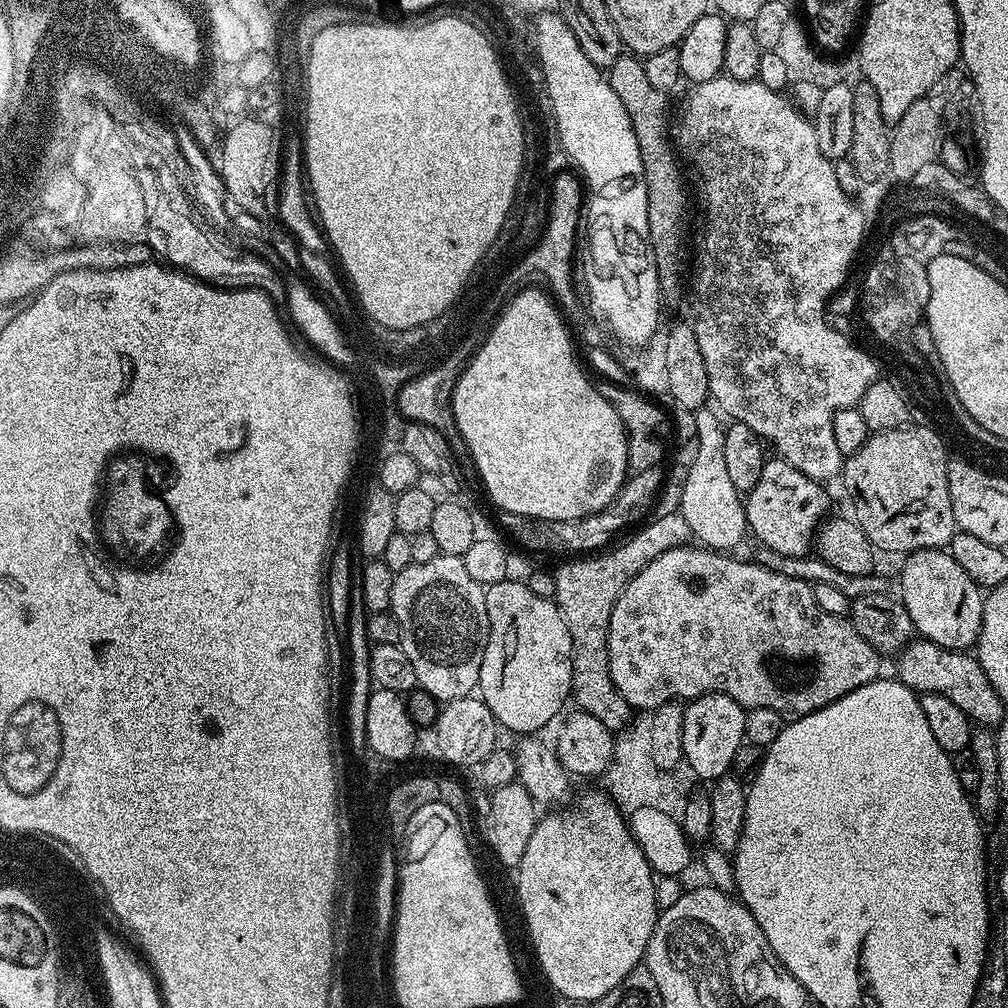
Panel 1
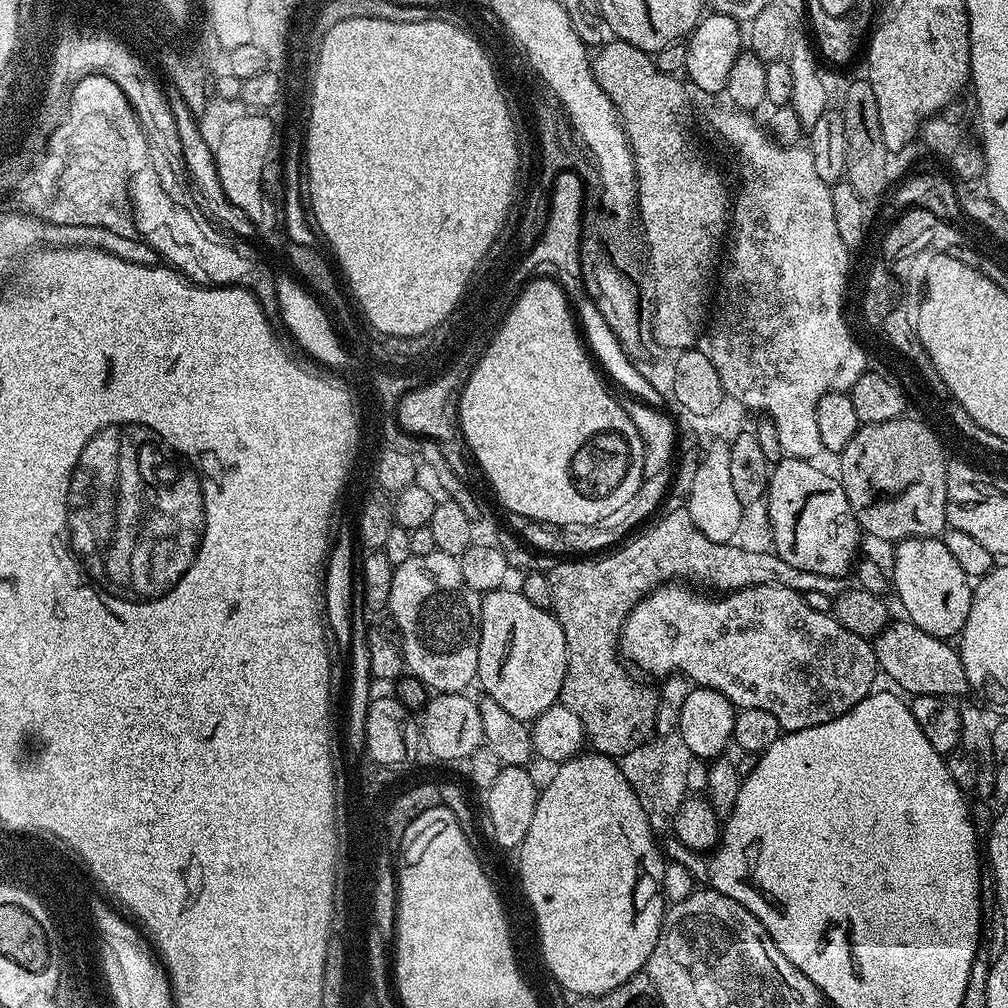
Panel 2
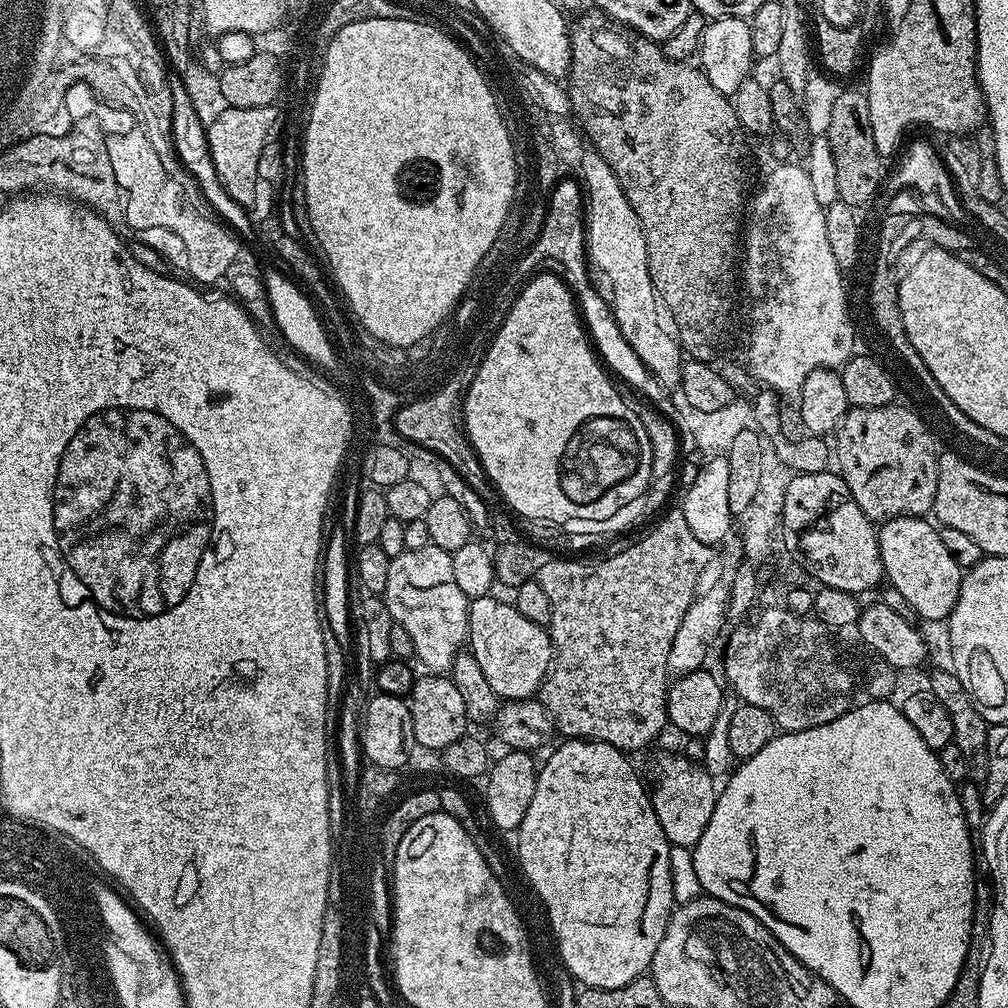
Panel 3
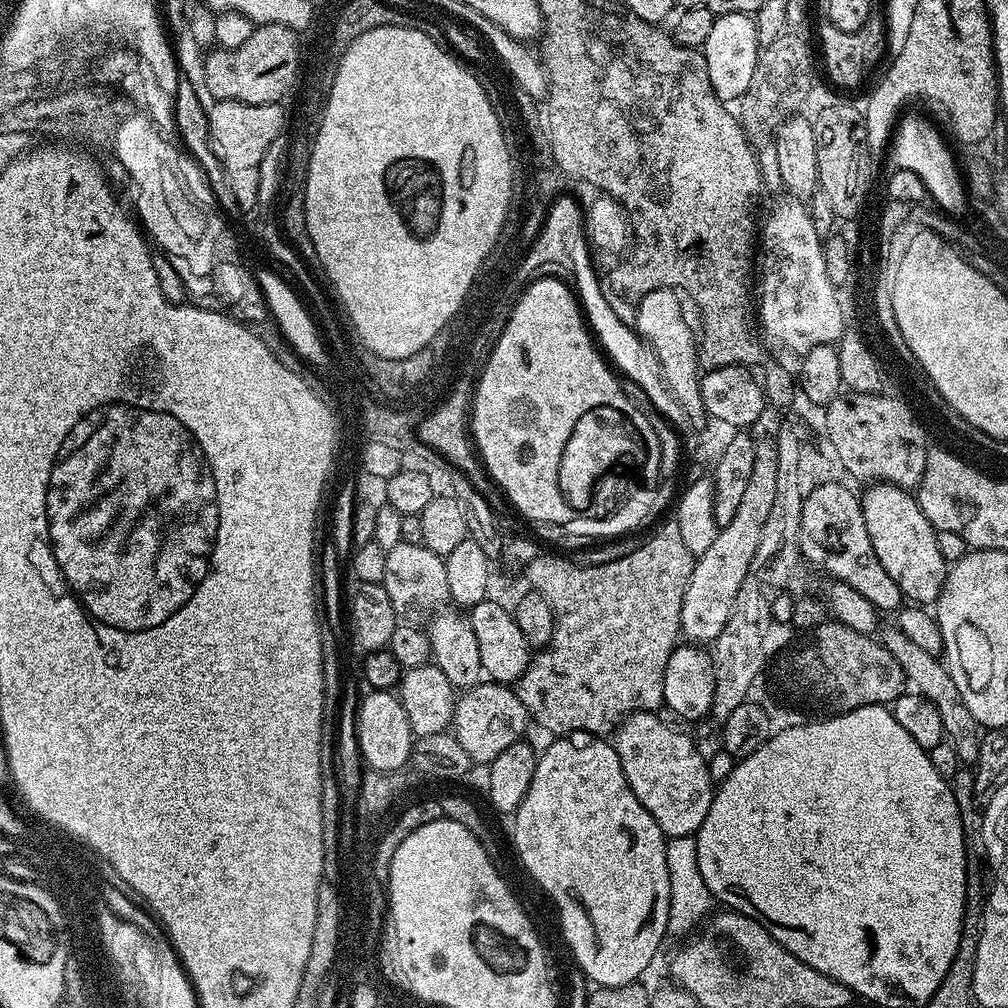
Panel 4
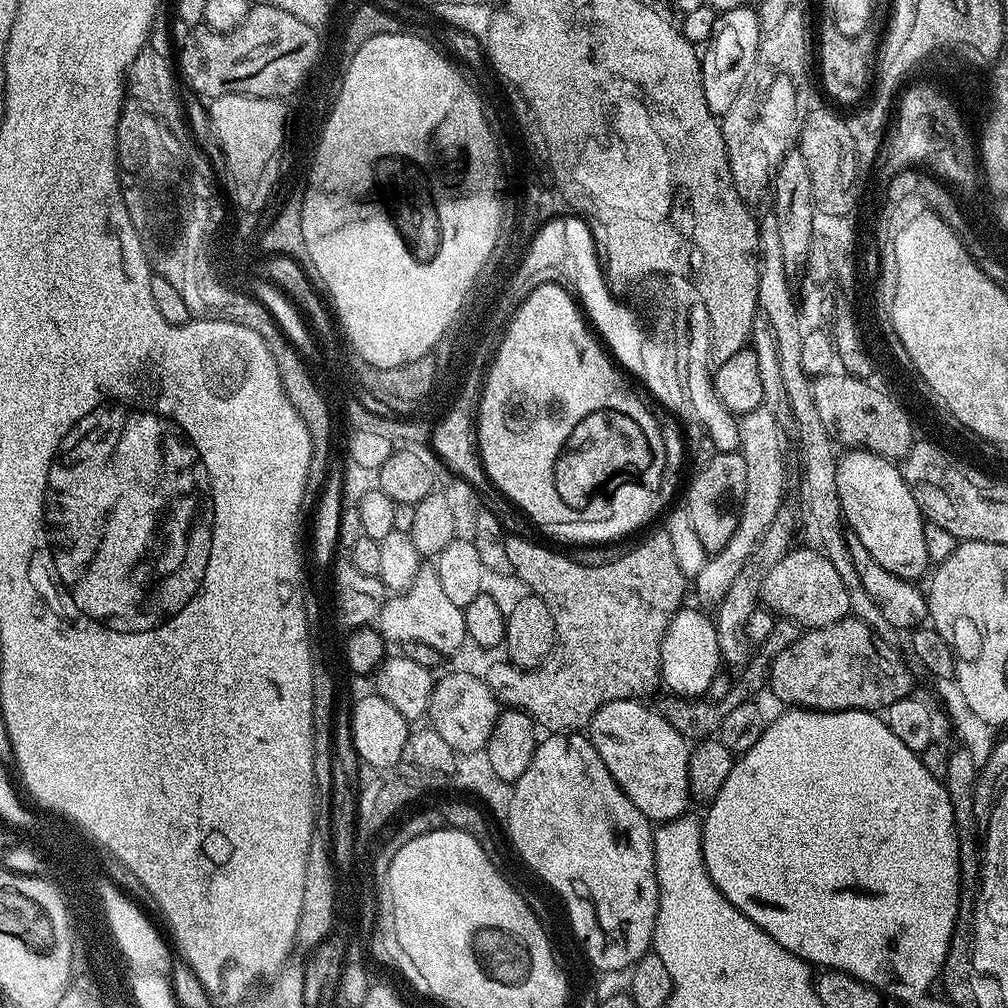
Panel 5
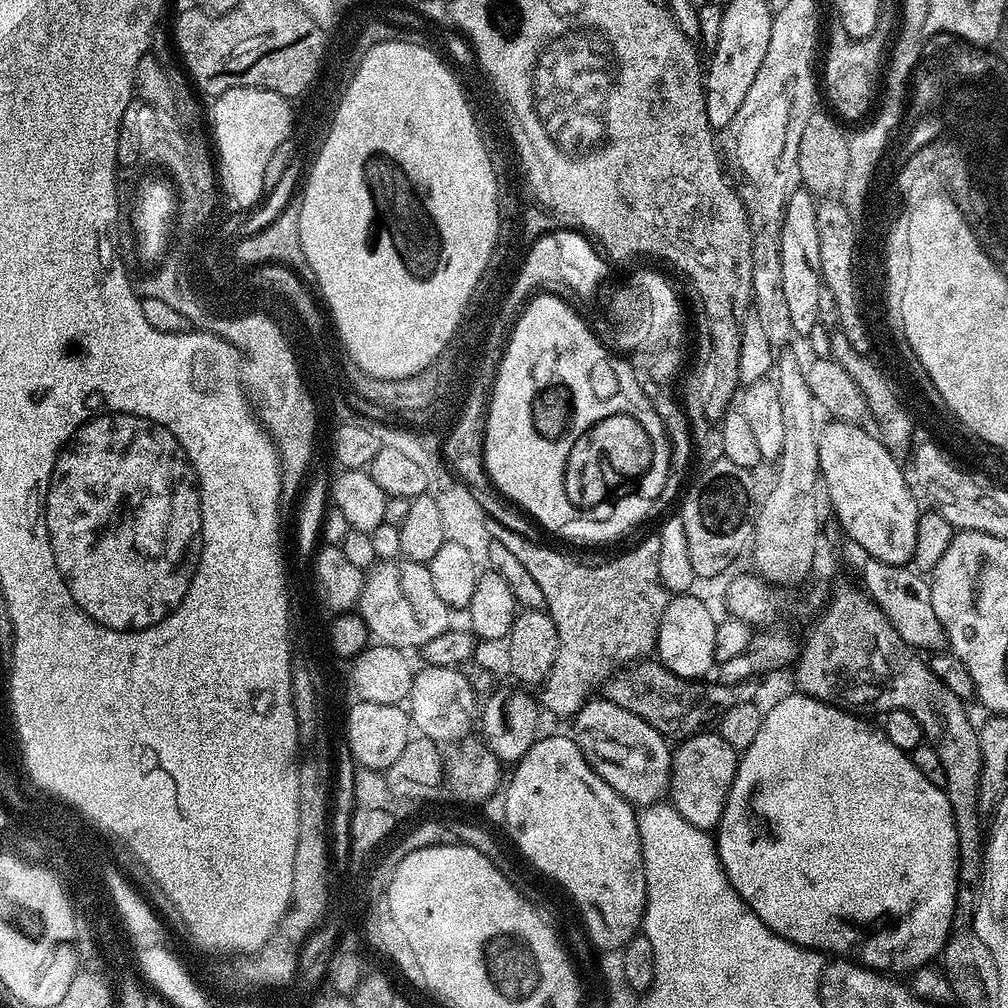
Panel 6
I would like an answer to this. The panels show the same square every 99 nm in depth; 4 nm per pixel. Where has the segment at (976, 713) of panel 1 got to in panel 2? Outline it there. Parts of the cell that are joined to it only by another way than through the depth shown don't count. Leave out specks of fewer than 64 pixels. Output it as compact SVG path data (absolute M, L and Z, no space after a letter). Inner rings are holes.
M900 618L900 621L889 623L888 627L883 628L879 636L875 637L874 647L876 650L876 662L881 673L884 672L888 676L892 676L892 680L897 684L897 689L905 688L908 694L912 696L925 696L926 694L934 694L935 696L946 696L949 698L957 698L963 692L969 691L968 679L966 678L966 670L962 666L962 658L959 651L955 647L952 648L947 639L931 636L926 634L926 630L922 630L918 626L914 626L911 620Z

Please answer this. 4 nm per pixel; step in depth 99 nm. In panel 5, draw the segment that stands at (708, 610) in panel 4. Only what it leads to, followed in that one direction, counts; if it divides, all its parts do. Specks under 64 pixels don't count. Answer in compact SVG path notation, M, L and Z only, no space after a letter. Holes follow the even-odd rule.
M761 406L754 411L741 415L740 421L740 453L746 462L746 498L740 507L740 520L735 528L734 534L721 551L713 553L709 560L694 578L696 592L704 602L721 602L734 579L743 573L743 566L747 562L750 554L754 554L757 545L766 529L775 520L777 512L784 506L784 492L786 490L786 430L776 420L776 416L767 408Z

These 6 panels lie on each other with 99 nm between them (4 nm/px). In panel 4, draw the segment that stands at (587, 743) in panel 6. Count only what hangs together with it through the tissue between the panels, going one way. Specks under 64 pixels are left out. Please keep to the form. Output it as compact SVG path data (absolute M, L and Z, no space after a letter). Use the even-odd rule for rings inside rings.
M633 712L615 731L614 747L635 797L659 824L665 837L695 835L710 808L714 782L707 759L686 734L672 728L657 713Z

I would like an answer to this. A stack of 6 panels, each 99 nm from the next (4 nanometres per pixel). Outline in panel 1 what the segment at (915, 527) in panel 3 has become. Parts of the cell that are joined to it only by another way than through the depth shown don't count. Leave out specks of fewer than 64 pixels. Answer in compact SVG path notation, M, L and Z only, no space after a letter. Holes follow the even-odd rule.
M918 550L907 553L905 560L908 561L900 572L898 596L910 614L913 629L923 639L943 648L971 649L982 630L985 593L947 550Z

